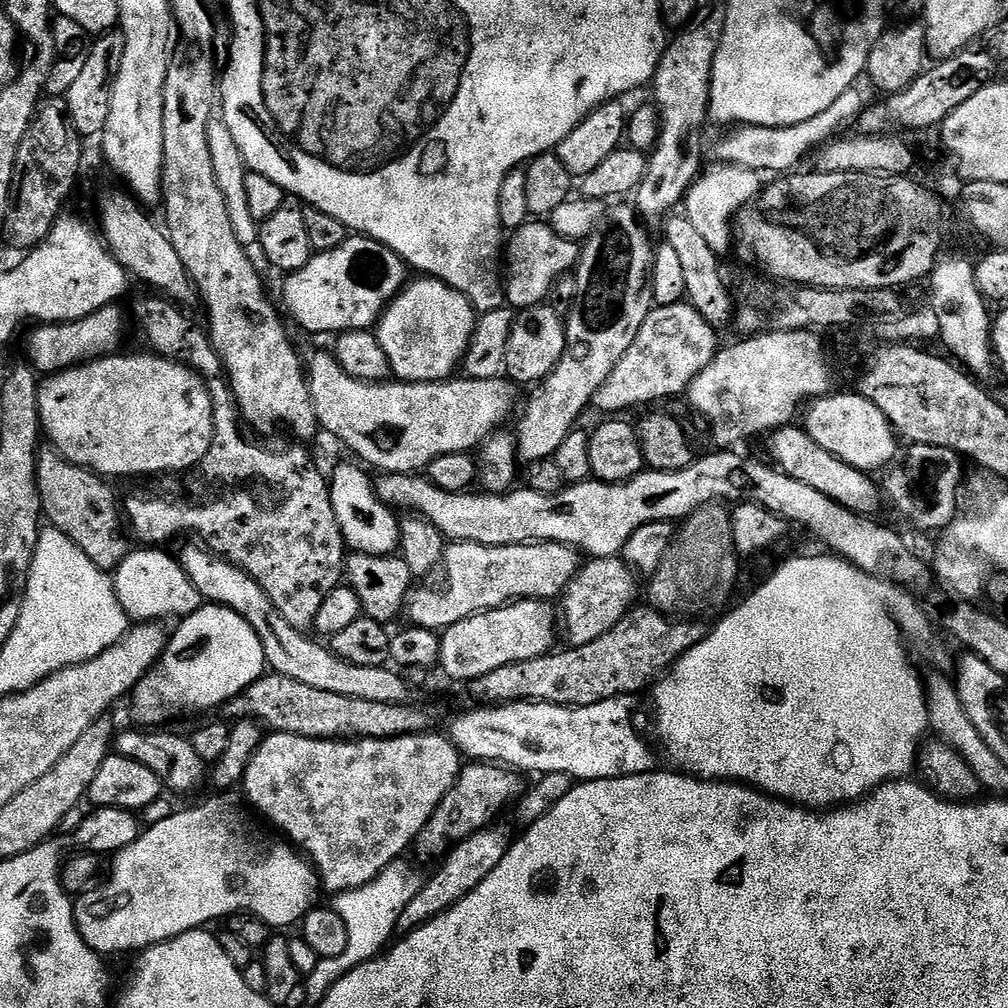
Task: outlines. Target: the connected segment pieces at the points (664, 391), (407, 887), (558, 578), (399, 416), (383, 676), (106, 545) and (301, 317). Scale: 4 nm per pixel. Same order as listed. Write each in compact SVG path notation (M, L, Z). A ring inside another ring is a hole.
M690 303L653 307L646 322L642 322L642 330L638 330L638 338L634 338L630 350L622 354L618 366L614 366L610 378L606 378L598 390L594 408L604 412L600 414L624 414L627 408L636 408L639 404L652 406L655 400L664 400L667 396L683 397L694 378L698 378L715 358L716 332L717 329Z
M397 862L386 866L386 870L382 870L382 874L378 874L378 878L374 878L366 886L341 892L335 897L334 907L342 922L346 922L346 934L349 937L346 941L346 950L341 956L321 960L320 965L306 977L302 996L305 996L312 1006L319 1006L322 998L334 986L334 982L341 980L352 968L357 968L367 960L373 960L375 956L381 955L393 939L402 910L406 910L406 906L414 899L414 894L418 894L422 883L419 870L404 863Z
M458 540L444 549L442 572L444 588L420 588L409 595L406 616L417 628L443 630L477 612L488 612L514 600L546 600L563 597L564 589L576 577L582 556L569 544L511 544L482 546L478 542Z
M331 351L307 357L306 371L317 425L361 456L356 458L369 469L381 468L384 474L416 474L427 469L434 458L479 449L516 404L517 385L507 378L449 378L417 384L359 380L342 370Z
M203 546L196 548L184 548L178 553L178 559L182 563L185 574L196 587L205 601L220 604L234 610L247 621L248 625L259 635L262 642L265 665L273 672L282 674L283 677L295 678L306 686L314 686L317 690L327 690L329 694L346 694L346 698L366 698L366 702L390 702L391 704L407 704L410 700L410 689L399 671L391 672L391 667L375 668L374 666L354 666L354 662L346 662L346 658L338 658L331 647L315 644L301 629L298 629L286 621L276 604L272 603L258 582L247 571L236 568L221 556L209 552Z
M55 450L41 451L36 462L36 485L47 523L66 534L103 572L112 574L130 551L129 533L122 519L122 508L116 504L111 483L105 482L91 468L69 464ZM104 483L104 484L103 484ZM125 532L125 533L124 533Z
M352 234L338 250L315 253L302 270L287 273L283 307L288 307L308 332L363 332L384 315L384 309L400 294L408 275L408 265L394 250L368 236Z

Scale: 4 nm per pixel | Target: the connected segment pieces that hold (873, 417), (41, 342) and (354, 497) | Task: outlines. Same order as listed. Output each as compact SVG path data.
M855 391L838 392L811 401L807 405L808 413L804 420L802 416L802 426L810 434L810 438L814 438L818 446L822 446L822 450L830 450L834 458L854 466L859 472L876 474L876 471L879 473L887 469L898 455L898 436L892 423L865 396Z
M113 303L80 320L61 324L41 323L33 328L36 329L28 340L27 359L37 373L55 374L105 354L115 353L119 349L116 347L124 340L124 312L120 306Z
M359 463L356 464L340 464L330 472L332 505L344 535L344 543L352 552L375 556L393 555L400 548L400 520L389 505L380 501L370 480L368 484L369 473Z

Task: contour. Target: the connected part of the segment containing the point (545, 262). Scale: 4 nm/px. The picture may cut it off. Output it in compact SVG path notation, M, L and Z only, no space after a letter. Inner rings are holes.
M529 222L515 229L506 244L506 271L502 276L507 303L516 310L545 303L553 295L557 280L575 269L580 249L577 241L562 238L548 222Z

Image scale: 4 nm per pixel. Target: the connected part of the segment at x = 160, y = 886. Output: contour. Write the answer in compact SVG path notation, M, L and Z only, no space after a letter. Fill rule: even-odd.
M212 794L197 808L177 810L166 821L145 827L132 845L115 853L112 861L116 861L108 881L101 888L89 887L74 900L76 929L93 952L139 953L175 936L203 929L211 920L223 921L235 916L237 912L251 912L276 930L288 930L284 928L300 924L317 903L316 869L287 839L267 836L248 817L249 809L241 804L232 794Z

